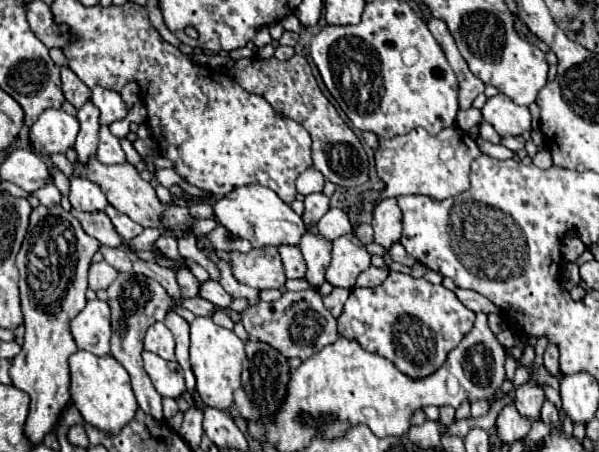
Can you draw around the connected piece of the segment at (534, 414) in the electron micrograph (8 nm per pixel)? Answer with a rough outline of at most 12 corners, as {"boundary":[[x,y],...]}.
{"boundary":[[535,382],[517,388],[513,406],[521,418],[539,420],[543,388]]}

